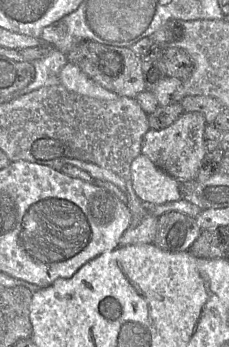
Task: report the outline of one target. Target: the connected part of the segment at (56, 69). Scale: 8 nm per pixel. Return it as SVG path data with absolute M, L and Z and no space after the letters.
M50 48L48 53L40 59L31 62L35 75L30 84L21 90L21 94L37 90L44 86L60 84L59 74L68 63L67 56L55 48Z

